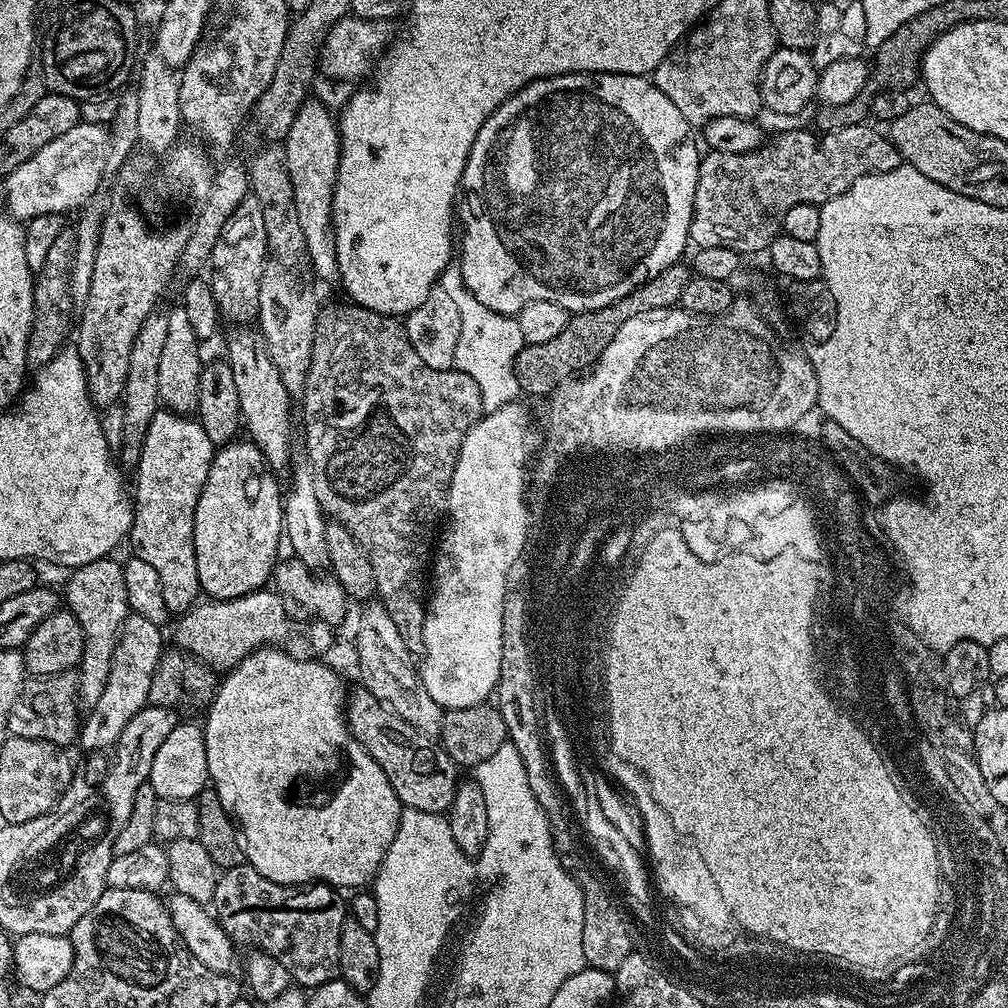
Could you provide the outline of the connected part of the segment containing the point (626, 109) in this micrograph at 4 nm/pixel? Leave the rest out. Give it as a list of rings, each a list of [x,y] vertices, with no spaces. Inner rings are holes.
[[[571,72],[565,76],[548,76],[544,80],[535,80],[533,84],[525,86],[521,92],[515,92],[506,103],[494,110],[494,114],[490,114],[490,118],[486,118],[482,130],[478,130],[478,138],[470,150],[468,161],[464,167],[462,199],[458,204],[459,219],[460,216],[464,219],[464,241],[461,244],[459,241],[458,248],[459,251],[461,248],[464,253],[461,255],[459,253],[458,261],[462,268],[462,278],[470,292],[482,302],[483,306],[497,311],[498,314],[510,317],[515,317],[520,313],[522,306],[526,306],[526,302],[538,302],[539,300],[558,302],[558,306],[562,306],[568,309],[569,313],[575,314],[578,312],[589,312],[595,308],[606,306],[610,302],[614,302],[618,298],[630,294],[650,278],[662,274],[662,270],[666,270],[671,264],[677,263],[683,257],[680,255],[683,254],[684,247],[689,247],[690,244],[688,231],[690,230],[690,222],[692,221],[694,190],[698,182],[700,161],[702,159],[702,152],[696,149],[696,140],[692,137],[692,132],[694,132],[693,125],[689,124],[686,118],[682,118],[682,114],[678,114],[678,106],[674,106],[674,102],[670,102],[670,98],[666,98],[666,94],[662,94],[662,90],[658,90],[648,76],[627,76],[626,74],[618,74],[617,72]]]

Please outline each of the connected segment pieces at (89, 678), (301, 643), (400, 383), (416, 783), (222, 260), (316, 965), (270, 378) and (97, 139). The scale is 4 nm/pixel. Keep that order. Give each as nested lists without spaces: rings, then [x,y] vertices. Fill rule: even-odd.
[[[116,558],[95,560],[75,569],[69,575],[72,577],[69,578],[64,592],[62,588],[67,611],[72,612],[74,618],[78,618],[78,626],[82,626],[84,635],[84,649],[78,669],[80,677],[78,700],[85,709],[93,708],[98,698],[102,698],[106,678],[110,678],[110,662],[114,658],[116,637],[124,624],[124,619],[130,615],[123,570],[123,563],[120,560],[116,561]]]
[[[275,590],[251,592],[233,600],[197,603],[179,617],[175,647],[216,670],[231,670],[251,652],[269,646],[279,646],[298,657],[308,653],[323,657],[323,652],[330,651],[336,640],[333,625],[312,618],[307,621],[307,628],[302,621],[292,620],[287,607],[285,597]]]
[[[351,302],[344,304],[328,304],[319,309],[314,326],[314,350],[310,358],[310,370],[306,374],[306,386],[302,393],[304,399],[304,416],[308,419],[308,453],[306,459],[312,465],[314,474],[314,494],[318,494],[318,502],[322,510],[334,518],[335,523],[344,524],[363,548],[368,550],[370,566],[374,566],[376,579],[376,596],[379,603],[386,606],[394,626],[398,626],[398,634],[406,642],[410,650],[424,647],[424,614],[426,611],[426,580],[424,575],[430,572],[430,549],[438,536],[436,519],[443,517],[448,502],[448,487],[454,474],[454,466],[458,462],[458,454],[462,450],[462,442],[481,416],[485,413],[482,394],[478,382],[466,373],[447,368],[434,370],[414,354],[414,346],[410,346],[408,335],[403,323],[397,317],[384,316],[381,312],[372,312],[369,308],[359,307]]]
[[[363,686],[349,691],[346,696],[346,715],[348,728],[354,738],[382,766],[382,774],[390,782],[394,794],[404,808],[413,808],[423,812],[447,813],[454,802],[454,794],[458,783],[458,767],[433,737],[414,730],[392,711],[387,704],[378,702],[370,690]]]
[[[250,194],[230,214],[230,218],[226,222],[226,226],[222,230],[218,242],[214,246],[210,261],[210,269],[212,268],[210,283],[212,285],[212,293],[214,294],[214,302],[218,306],[220,313],[227,317],[227,319],[229,316],[232,320],[244,320],[240,322],[248,322],[251,321],[248,320],[251,316],[253,319],[259,313],[258,286],[264,273],[264,266],[269,263],[269,260],[270,253],[268,251],[268,243],[266,242],[266,221],[262,219],[262,206],[258,206],[258,198],[254,198]]]
[[[340,896],[332,900],[328,908],[320,904],[320,912],[292,912],[292,916],[284,912],[280,920],[272,920],[272,916],[268,916],[268,936],[272,936],[272,932],[280,932],[280,936],[288,940],[288,948],[284,948],[284,960],[288,960],[286,970],[301,989],[311,990],[339,977],[340,935],[345,919],[346,904]]]
[[[244,326],[228,340],[226,359],[230,374],[234,374],[234,386],[238,386],[240,414],[250,435],[251,443],[262,450],[268,467],[273,470],[287,469],[292,456],[292,406],[293,397],[282,386],[282,374],[270,358],[264,345],[264,337],[255,327]],[[289,459],[289,460],[288,460]]]
[[[80,123],[74,126],[74,130],[61,134],[59,138],[54,138],[54,142],[46,142],[38,154],[26,158],[22,166],[18,166],[13,172],[8,173],[4,184],[3,203],[7,204],[8,212],[14,219],[27,222],[38,218],[38,214],[61,214],[75,213],[83,209],[84,204],[100,188],[100,183],[104,180],[106,173],[106,161],[108,159],[108,146],[110,143],[110,132],[103,124]]]

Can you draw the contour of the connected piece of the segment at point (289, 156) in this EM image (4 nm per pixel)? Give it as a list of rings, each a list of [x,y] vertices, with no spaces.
[[[315,98],[305,100],[282,141],[286,170],[290,170],[290,183],[294,185],[294,210],[298,210],[298,226],[302,226],[302,234],[306,238],[308,264],[316,271],[320,280],[336,280],[340,274],[336,257],[336,233],[332,231],[332,195],[336,185],[336,171],[340,161],[340,129],[335,115],[324,109],[324,104]]]

